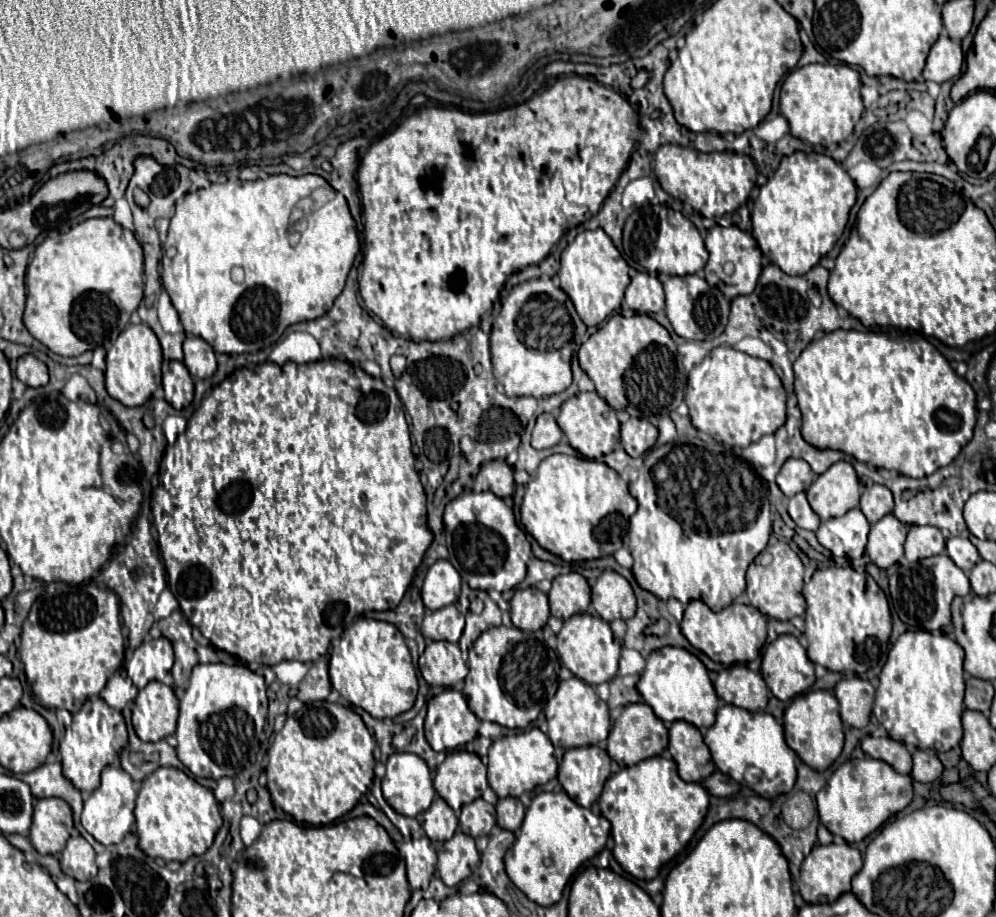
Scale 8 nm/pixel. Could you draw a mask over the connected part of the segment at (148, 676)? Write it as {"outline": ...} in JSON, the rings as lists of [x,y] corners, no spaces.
{"outline":[[[167,638],[152,639],[136,648],[126,664],[128,678],[140,690],[152,680],[164,680],[172,668],[174,654]]]}

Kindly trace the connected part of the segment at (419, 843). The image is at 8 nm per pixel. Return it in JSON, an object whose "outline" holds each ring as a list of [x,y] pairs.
{"outline":[[[412,838],[400,844],[404,856],[407,879],[412,890],[426,890],[436,870],[436,850],[432,842],[424,838]]]}

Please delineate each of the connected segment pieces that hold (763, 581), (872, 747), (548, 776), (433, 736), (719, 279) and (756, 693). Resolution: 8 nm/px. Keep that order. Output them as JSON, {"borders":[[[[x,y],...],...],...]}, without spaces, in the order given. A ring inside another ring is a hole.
{"borders":[[[[776,542],[768,546],[768,552],[774,556],[770,566],[756,566],[746,572],[746,596],[754,608],[758,608],[764,616],[776,620],[790,620],[794,616],[804,616],[804,596],[802,596],[802,578],[804,564],[796,552],[790,550],[786,542]]],[[[866,736],[862,740],[862,750],[870,758],[888,762],[900,774],[910,774],[910,770],[912,770],[912,756],[906,750],[906,746],[892,740],[892,738],[888,738],[888,736],[882,736],[882,738]]],[[[538,728],[496,740],[490,746],[488,758],[490,758],[490,762],[487,764],[488,784],[496,792],[498,798],[508,798],[508,796],[518,798],[524,792],[534,790],[534,786],[546,784],[548,780],[552,780],[556,776],[559,766],[554,758],[554,748],[552,748],[550,738]]],[[[444,690],[427,703],[426,740],[436,752],[452,751],[476,738],[480,720],[468,710],[462,692]]],[[[714,226],[708,232],[708,236],[704,238],[704,242],[706,242],[706,250],[710,254],[708,264],[704,266],[704,278],[706,278],[706,282],[710,286],[718,286],[720,292],[728,300],[732,300],[736,296],[752,294],[754,288],[756,288],[756,284],[758,284],[760,272],[762,272],[762,252],[760,252],[756,240],[748,232],[744,232],[744,230],[736,228],[736,226],[730,226],[730,228]],[[726,262],[732,262],[734,264],[734,272],[730,276],[724,274],[724,264]]],[[[744,664],[724,668],[714,682],[718,698],[726,704],[744,708],[748,712],[764,710],[768,704],[768,686],[758,672],[752,672]]]]}

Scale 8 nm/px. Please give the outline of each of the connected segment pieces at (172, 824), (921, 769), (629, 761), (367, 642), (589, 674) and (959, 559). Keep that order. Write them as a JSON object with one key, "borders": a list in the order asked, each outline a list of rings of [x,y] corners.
{"borders":[[[[158,768],[154,770],[140,786],[136,798],[136,834],[138,834],[138,848],[150,858],[162,858],[164,862],[186,862],[192,856],[202,856],[214,842],[218,828],[222,826],[220,804],[216,802],[212,790],[198,784],[194,778],[184,774],[178,768]]],[[[916,750],[914,752],[912,778],[916,782],[932,784],[942,776],[942,772],[944,772],[944,766],[942,766],[942,762],[938,760],[938,756],[934,752],[926,752],[926,750]]],[[[648,704],[626,706],[608,734],[608,754],[620,768],[634,766],[640,760],[646,760],[652,756],[660,756],[666,750],[666,746],[668,746],[668,730],[662,724],[662,720],[656,718],[656,714]]],[[[360,618],[334,642],[330,656],[330,682],[350,704],[374,718],[394,718],[412,708],[418,694],[418,678],[410,650],[396,626]]],[[[576,614],[564,622],[564,628],[558,634],[558,654],[562,664],[580,680],[590,686],[608,682],[618,672],[618,658],[620,658],[622,644],[614,638],[610,624],[598,616],[590,614]]],[[[948,538],[946,540],[946,554],[952,558],[952,562],[962,568],[966,574],[974,568],[974,564],[980,560],[980,554],[976,546],[968,538]]]]}

